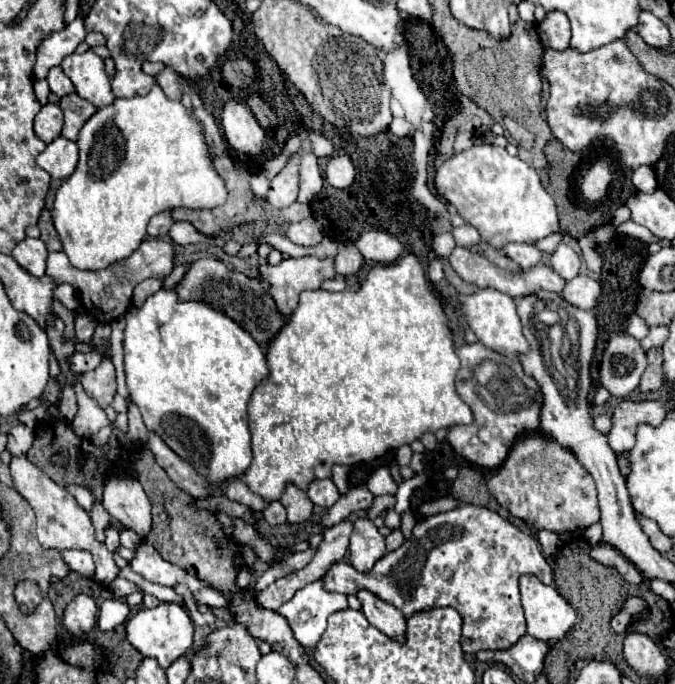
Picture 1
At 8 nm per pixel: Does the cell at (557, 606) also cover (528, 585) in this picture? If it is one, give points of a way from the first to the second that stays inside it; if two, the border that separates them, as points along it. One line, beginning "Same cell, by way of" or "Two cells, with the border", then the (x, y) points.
Same cell, by way of (558, 604)

